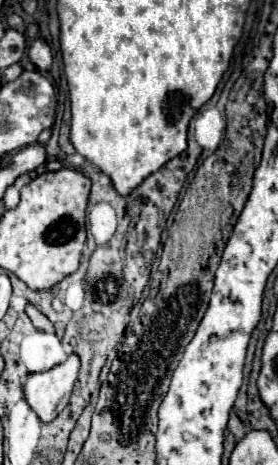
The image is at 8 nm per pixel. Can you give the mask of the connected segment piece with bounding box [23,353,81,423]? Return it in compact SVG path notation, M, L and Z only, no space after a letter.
M73 353L61 365L45 373L31 373L25 381L25 401L41 421L53 421L69 403L79 371L79 357Z

